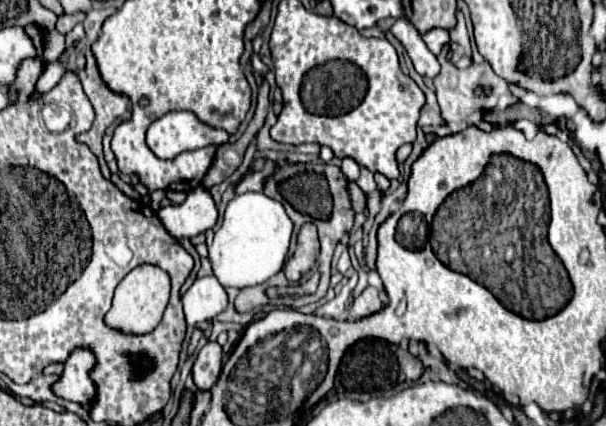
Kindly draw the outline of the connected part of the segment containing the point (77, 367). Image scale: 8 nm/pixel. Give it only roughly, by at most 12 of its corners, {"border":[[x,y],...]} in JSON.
{"border":[[74,349],[64,361],[52,393],[80,405],[90,403],[96,385],[88,377],[96,357]]}

